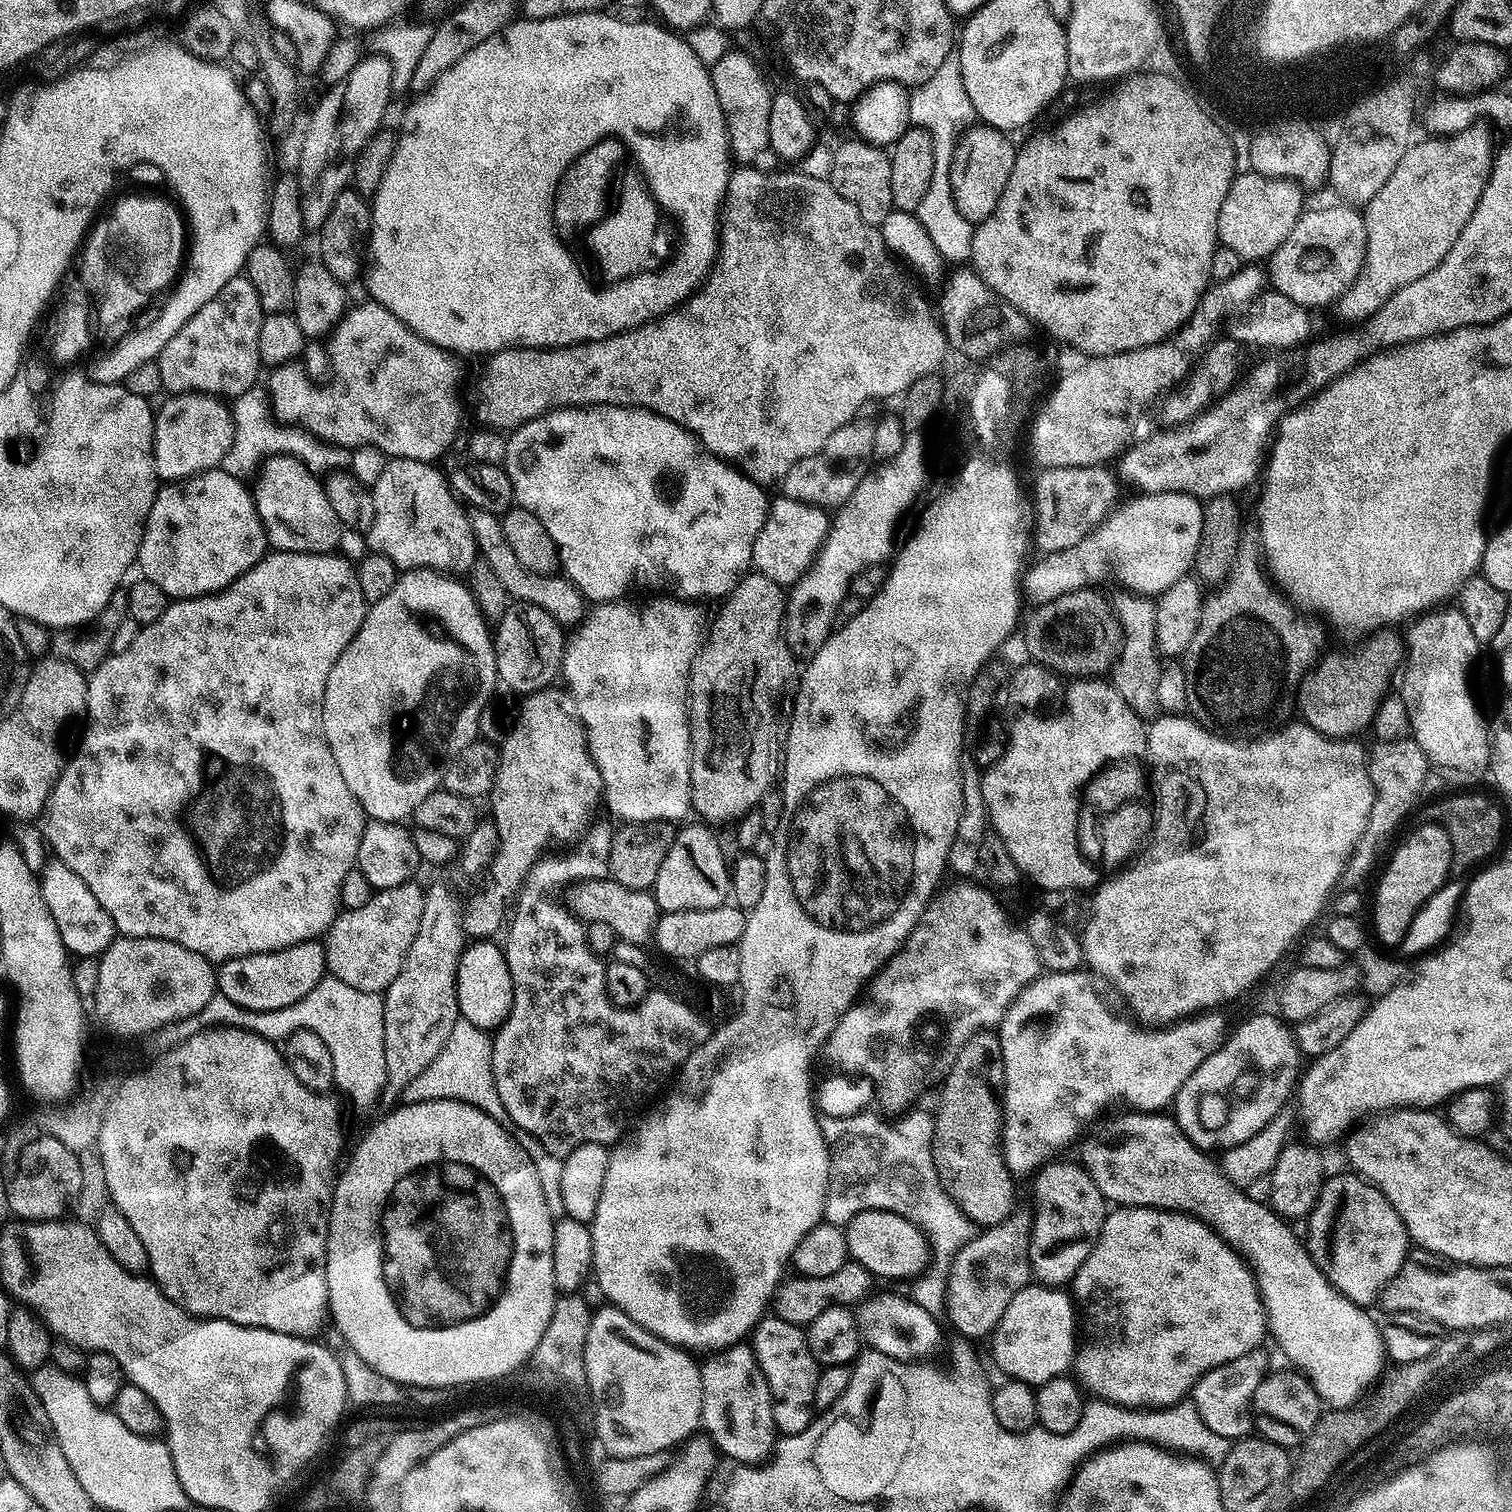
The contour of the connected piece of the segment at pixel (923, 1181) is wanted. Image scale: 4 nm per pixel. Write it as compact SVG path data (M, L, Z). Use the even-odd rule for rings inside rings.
M909 1110L899 1118L893 1119L891 1128L880 1128L880 1140L896 1140L896 1144L888 1144L888 1148L896 1148L896 1152L892 1152L892 1156L884 1152L884 1160L916 1160L916 1168L920 1168L920 1188L916 1188L916 1192L912 1192L912 1188L904 1192L904 1212L908 1212L908 1220L911 1224L920 1220L920 1223L915 1226L924 1234L930 1259L922 1274L911 1281L910 1296L926 1311L940 1314L946 1308L944 1295L948 1289L948 1271L952 1259L956 1257L958 1250L962 1250L962 1246L966 1246L978 1235L978 1225L952 1200L936 1172L932 1157L932 1139L936 1125L933 1113L916 1111ZM916 1196L920 1196L920 1216L916 1216L916 1204L908 1204L908 1200L916 1200Z

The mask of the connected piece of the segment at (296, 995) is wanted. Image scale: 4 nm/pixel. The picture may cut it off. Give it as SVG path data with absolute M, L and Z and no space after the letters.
M319 939L307 940L277 952L259 952L249 956L235 956L232 960L225 960L215 969L216 986L219 995L230 998L238 1006L255 1012L277 1012L286 1006L294 1006L318 984L326 975L324 966L324 945Z

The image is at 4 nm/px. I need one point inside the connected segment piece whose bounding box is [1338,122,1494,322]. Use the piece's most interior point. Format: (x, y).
(1411, 223)

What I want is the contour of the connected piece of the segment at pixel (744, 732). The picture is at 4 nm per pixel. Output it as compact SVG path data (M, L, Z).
M749 571L740 577L731 592L723 597L720 613L711 617L706 628L703 644L696 652L692 669L688 675L688 725L690 726L690 742L692 743L692 761L690 762L690 786L692 787L692 808L701 821L709 825L724 824L727 820L739 821L741 816L753 811L764 799L766 793L773 791L775 782L782 772L782 745L786 739L786 717L791 713L798 684L798 660L784 640L784 606L786 592L783 587L760 572Z

